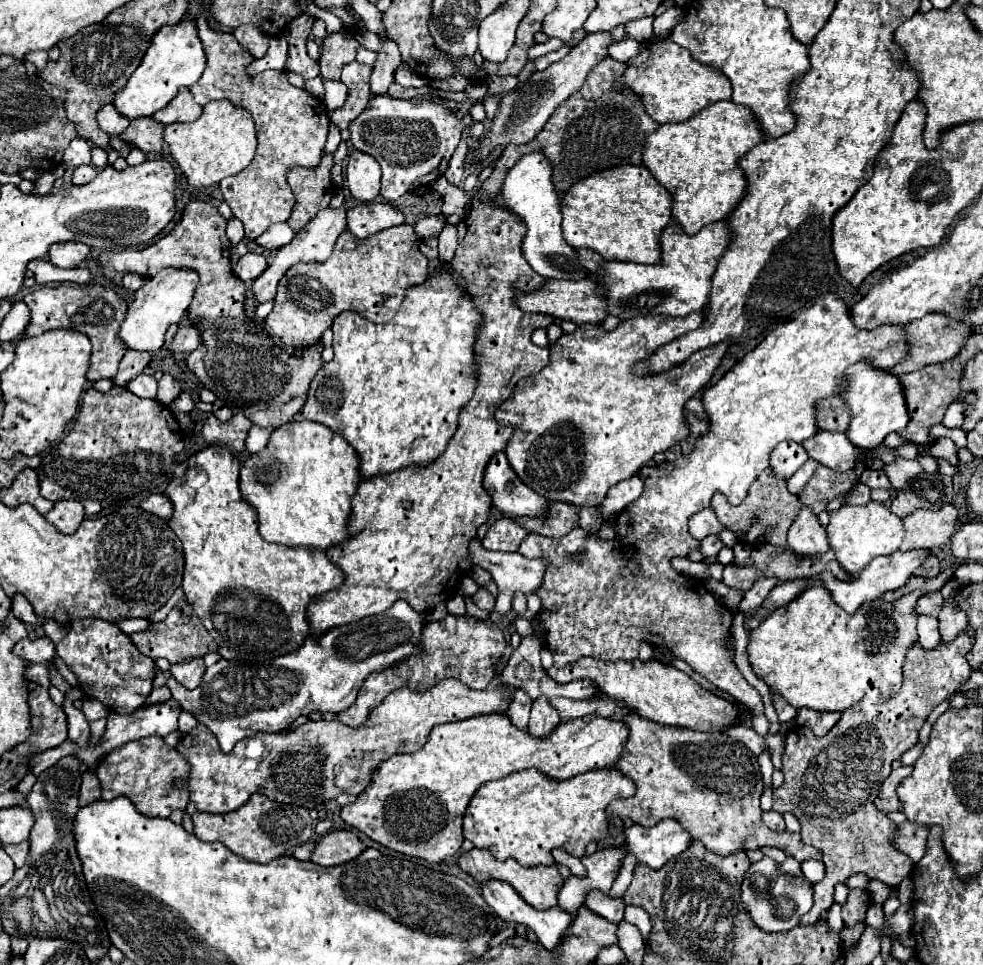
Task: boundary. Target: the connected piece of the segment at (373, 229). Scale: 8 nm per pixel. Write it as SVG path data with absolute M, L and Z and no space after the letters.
M361 203L347 211L347 227L357 239L367 239L369 235L403 225L405 215L391 203Z

